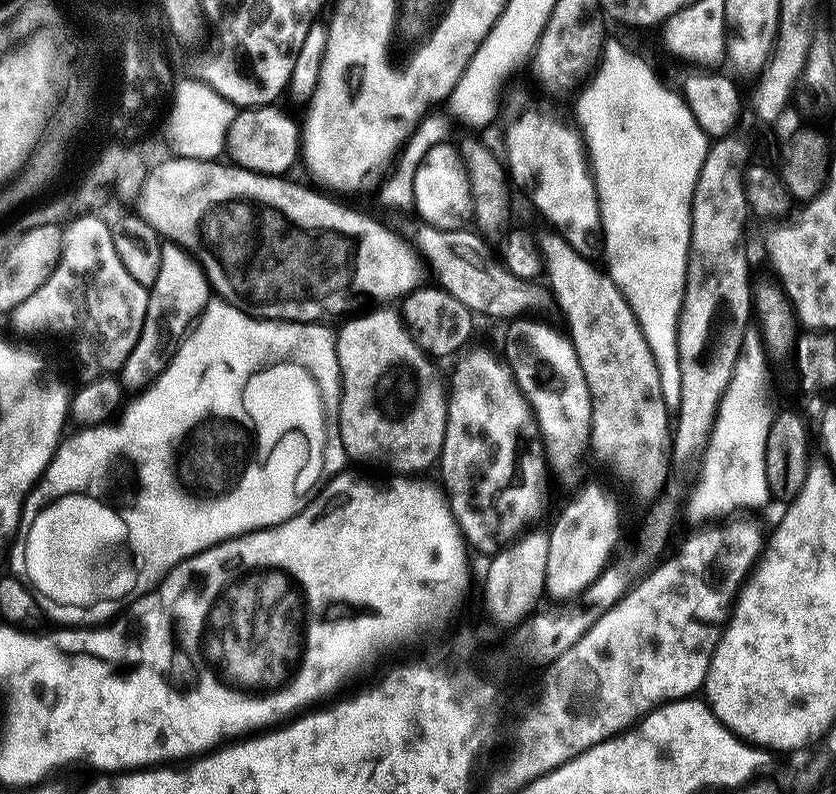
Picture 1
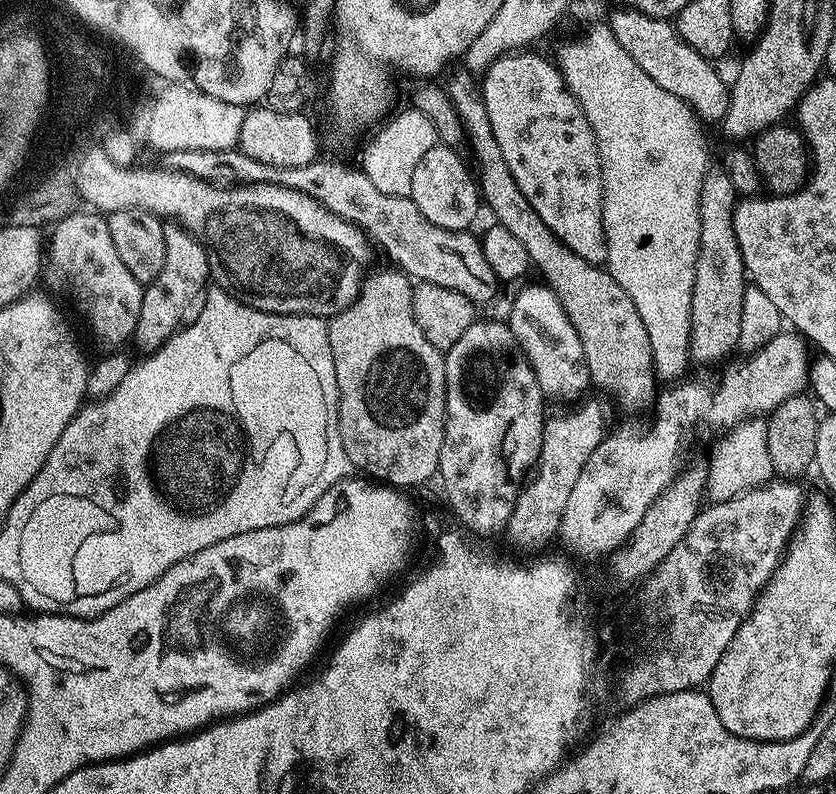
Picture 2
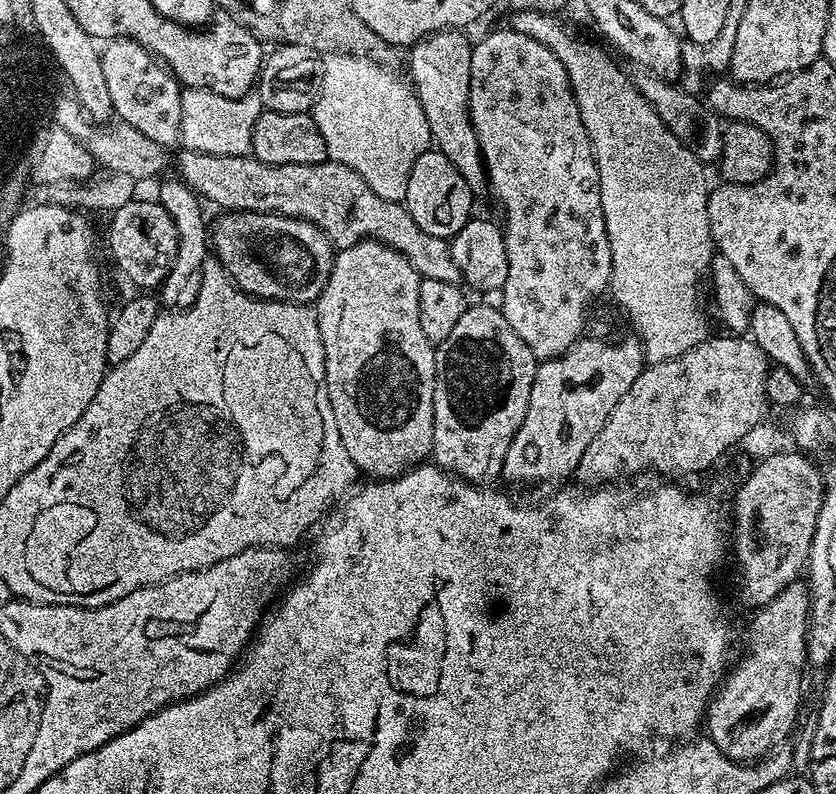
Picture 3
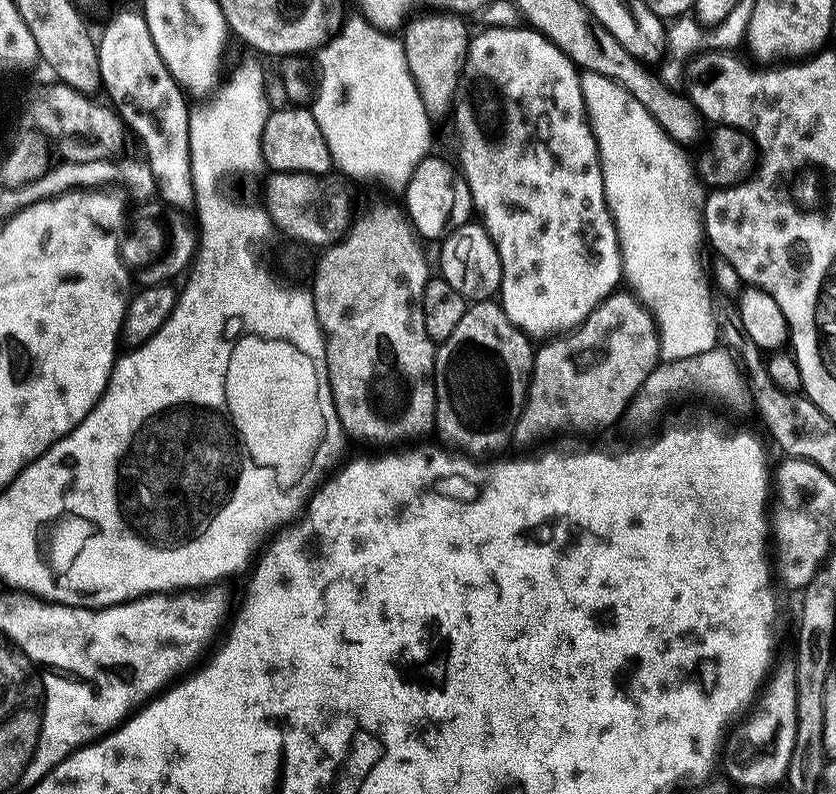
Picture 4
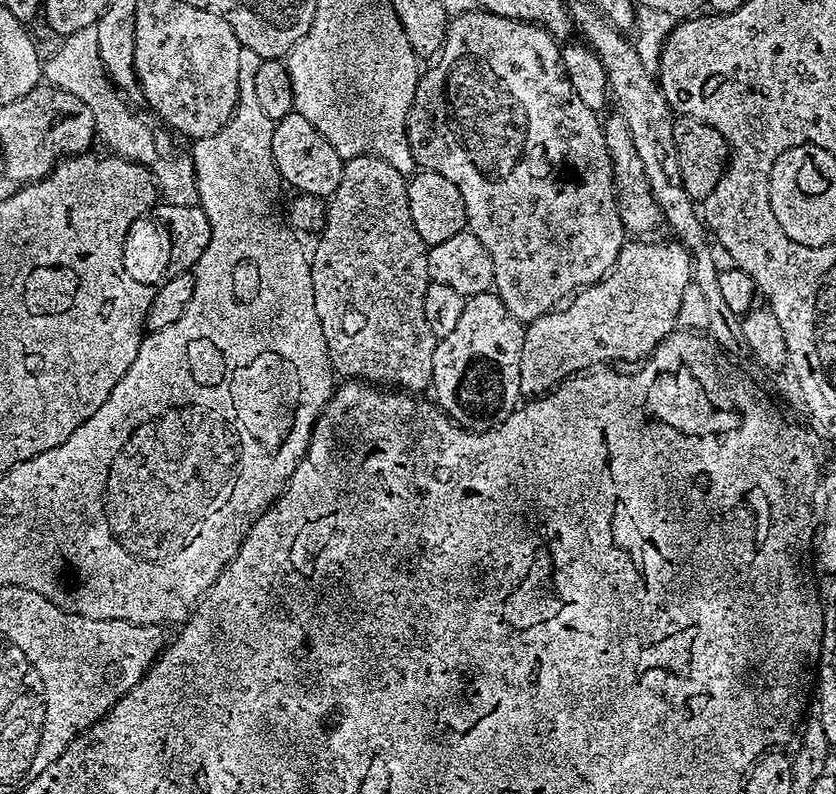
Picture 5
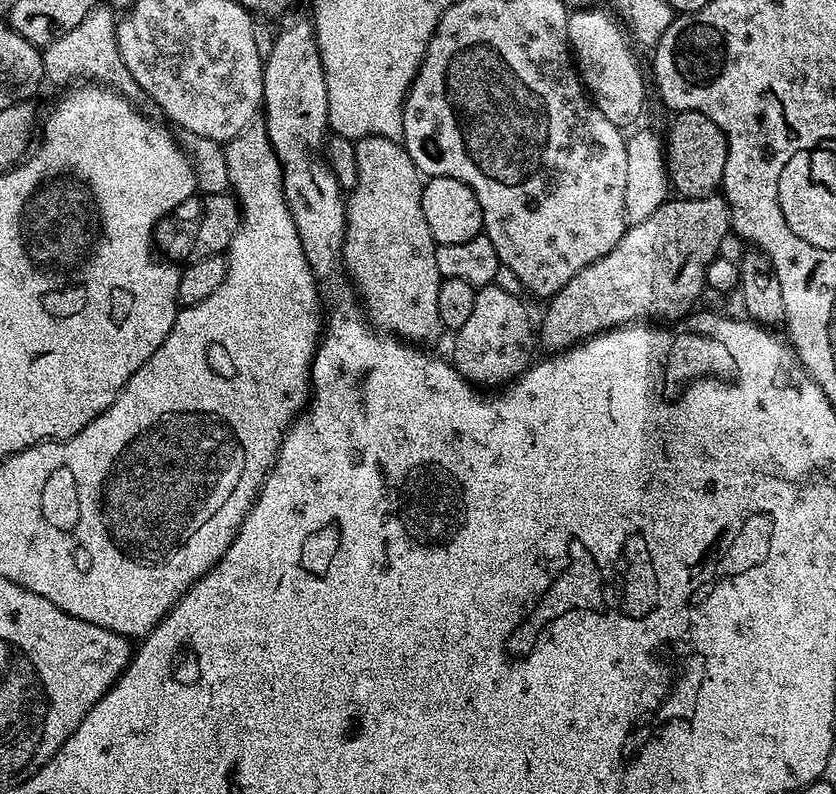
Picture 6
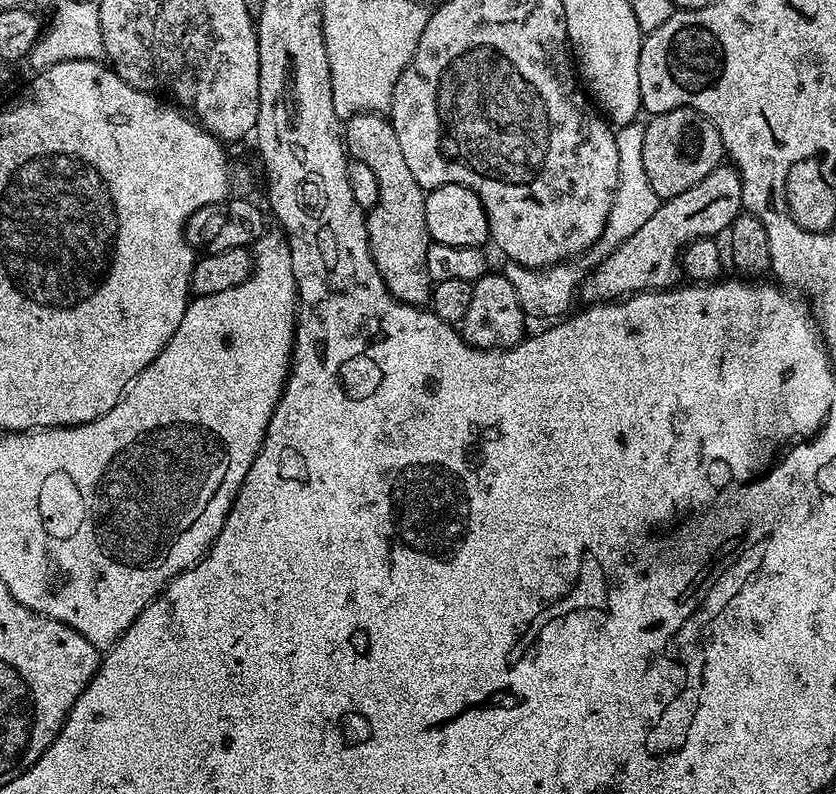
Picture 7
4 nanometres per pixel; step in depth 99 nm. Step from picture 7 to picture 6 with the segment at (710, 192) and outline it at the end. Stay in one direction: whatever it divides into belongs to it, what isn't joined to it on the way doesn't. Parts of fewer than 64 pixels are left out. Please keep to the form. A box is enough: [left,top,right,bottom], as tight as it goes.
[538,194,729,350]

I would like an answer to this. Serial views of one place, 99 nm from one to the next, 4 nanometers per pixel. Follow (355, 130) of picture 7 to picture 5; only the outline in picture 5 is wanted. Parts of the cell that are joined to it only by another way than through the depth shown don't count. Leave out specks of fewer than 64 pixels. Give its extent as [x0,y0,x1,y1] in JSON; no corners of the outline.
[310,154,437,394]

